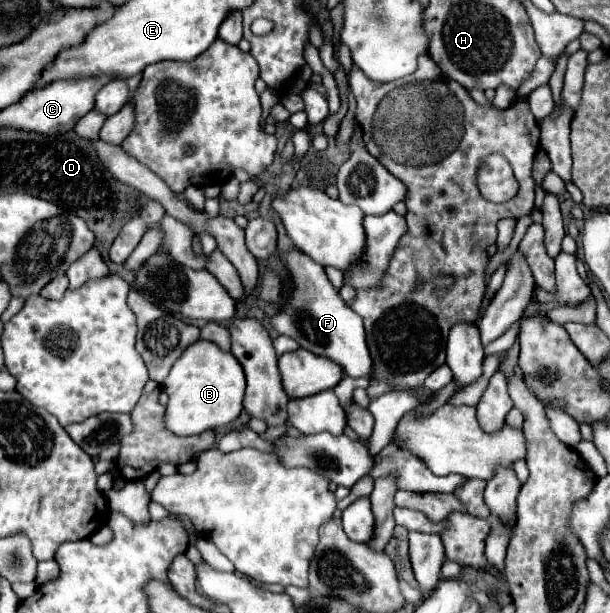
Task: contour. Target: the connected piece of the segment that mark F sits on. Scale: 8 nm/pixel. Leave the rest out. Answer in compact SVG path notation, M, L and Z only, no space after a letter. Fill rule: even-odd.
M299 250L281 252L281 258L293 282L293 290L287 302L283 304L283 308L275 316L271 316L271 326L277 330L277 334L297 340L301 348L317 356L331 358L343 368L347 376L371 378L373 366L371 366L371 356L369 356L367 342L365 342L361 316L357 316L343 302L343 298L339 296L339 290L333 288L321 264L313 262L307 254Z

